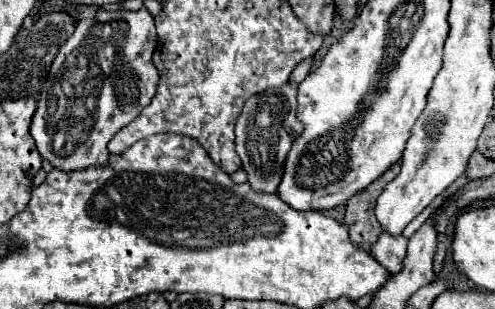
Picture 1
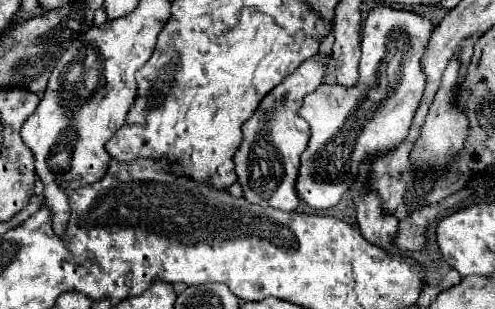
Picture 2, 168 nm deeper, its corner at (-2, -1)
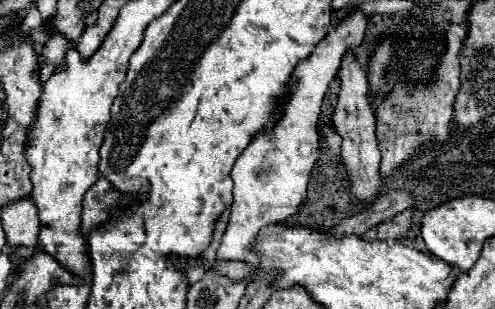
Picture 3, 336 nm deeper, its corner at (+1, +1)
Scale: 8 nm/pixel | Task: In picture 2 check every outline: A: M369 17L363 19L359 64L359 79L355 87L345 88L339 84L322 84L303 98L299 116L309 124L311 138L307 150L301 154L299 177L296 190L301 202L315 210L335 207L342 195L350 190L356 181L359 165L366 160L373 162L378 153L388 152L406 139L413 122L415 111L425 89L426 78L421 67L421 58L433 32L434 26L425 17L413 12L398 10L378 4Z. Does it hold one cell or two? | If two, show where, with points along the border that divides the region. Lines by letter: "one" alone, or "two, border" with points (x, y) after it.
A: one

